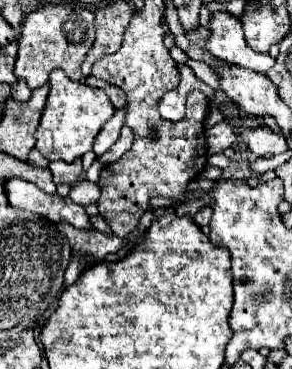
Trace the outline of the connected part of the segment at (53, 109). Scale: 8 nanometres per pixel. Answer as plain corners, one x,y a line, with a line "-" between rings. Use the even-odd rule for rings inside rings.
56,69
50,73
50,93
42,111
40,125
36,129
36,149
48,161
62,159
72,163
74,159
92,151
96,135
102,131
104,123
114,115
114,111
116,109
104,89
70,81
62,69

